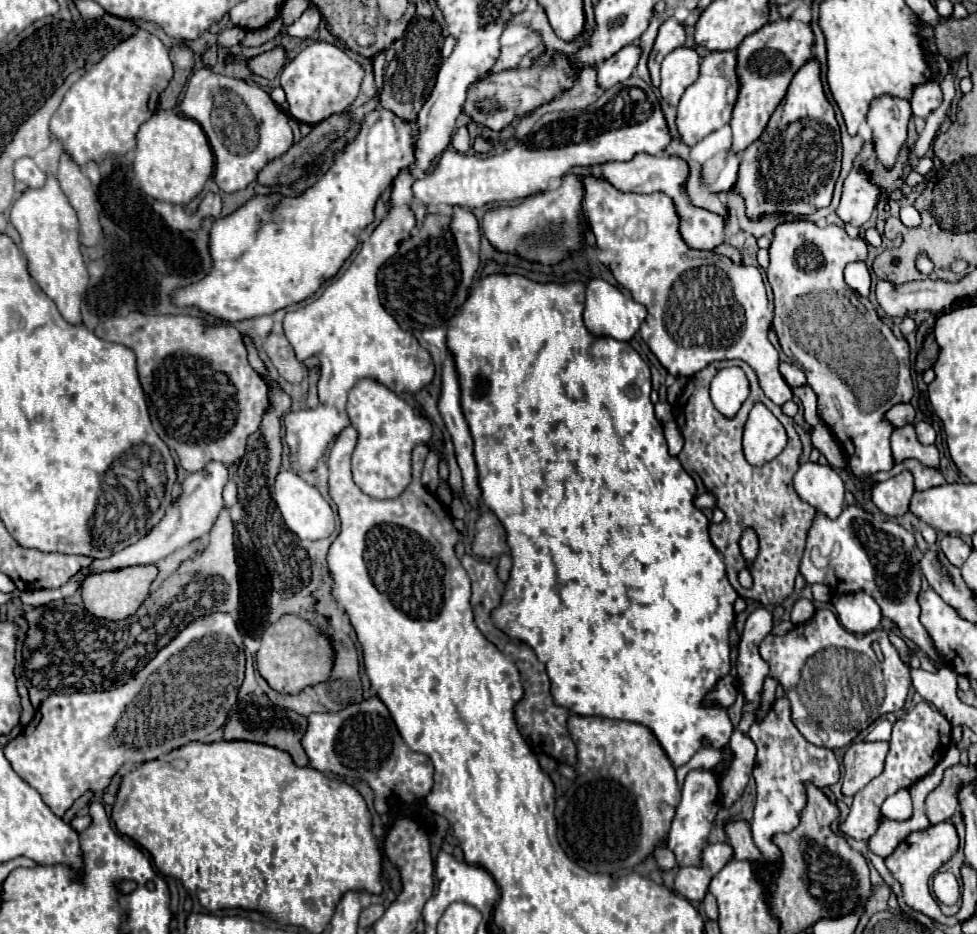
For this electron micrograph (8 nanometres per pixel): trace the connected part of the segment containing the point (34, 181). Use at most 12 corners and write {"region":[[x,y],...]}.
{"region":[[30,157],[14,163],[16,181],[38,189],[46,175]]}

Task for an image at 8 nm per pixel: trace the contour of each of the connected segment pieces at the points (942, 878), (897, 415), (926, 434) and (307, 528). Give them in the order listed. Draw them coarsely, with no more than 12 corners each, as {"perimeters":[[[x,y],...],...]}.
{"perimeters":[[[936,873],[934,893],[940,903],[954,905],[960,885],[954,875]],[[894,405],[886,413],[894,427],[914,423],[914,407]],[[916,423],[916,435],[920,443],[932,445],[936,431],[930,423]],[[280,471],[272,499],[290,531],[316,541],[336,527],[316,487]]]}

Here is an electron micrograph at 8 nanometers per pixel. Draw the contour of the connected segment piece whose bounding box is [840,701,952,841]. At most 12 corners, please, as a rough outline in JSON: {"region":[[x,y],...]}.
{"region":[[926,701],[894,721],[882,775],[840,831],[868,841],[882,801],[928,775],[952,727]]}

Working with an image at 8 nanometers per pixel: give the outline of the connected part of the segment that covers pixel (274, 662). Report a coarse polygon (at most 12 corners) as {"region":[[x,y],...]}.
{"region":[[282,615],[256,655],[274,691],[326,683],[334,647],[298,615]]}

